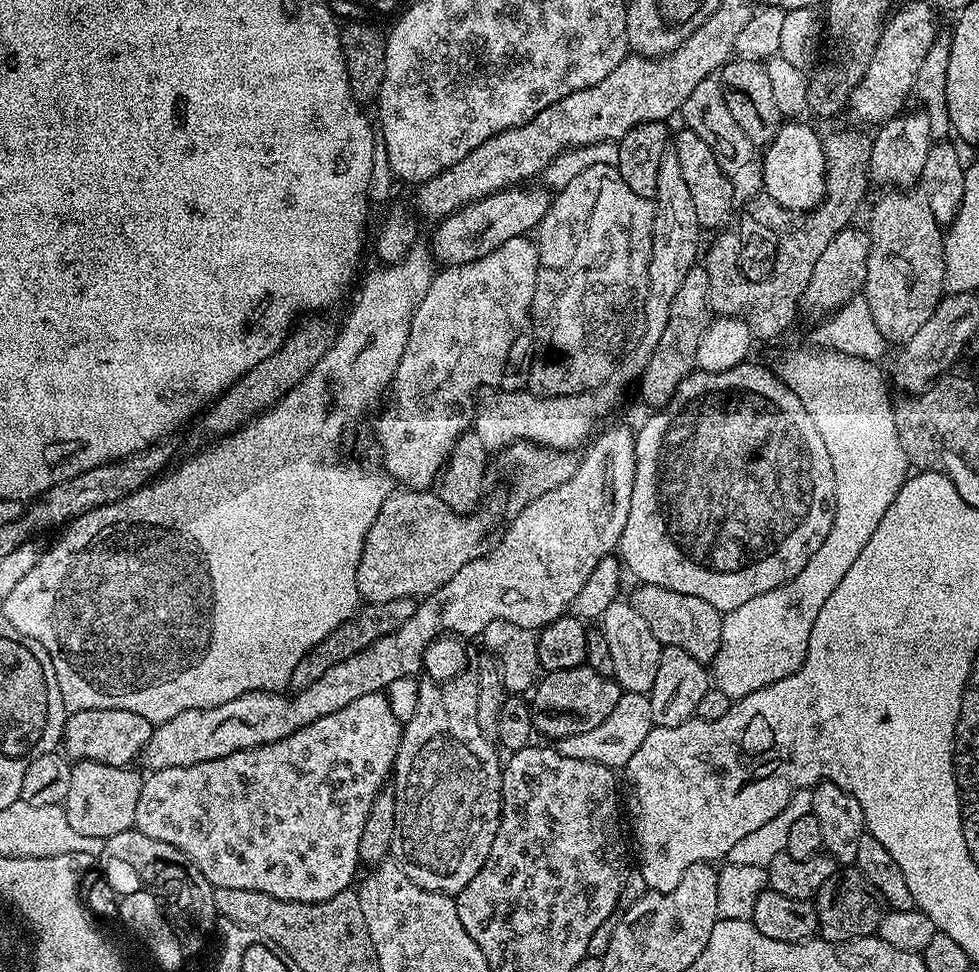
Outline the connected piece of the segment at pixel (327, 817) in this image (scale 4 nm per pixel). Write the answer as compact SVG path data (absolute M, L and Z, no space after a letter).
M375 692L375 693L374 693L374 694L366 694L366 698L358 698L358 702L350 702L350 706L346 706L346 707L345 707L345 708L343 708L343 709L342 709L342 710L338 710L338 711L337 711L337 712L335 712L335 713L334 713L334 714L330 714L330 715L329 715L329 716L327 716L327 717L326 717L326 718L318 718L318 722L310 722L310 723L309 723L309 724L307 724L307 726L306 726L306 727L304 727L304 728L303 728L303 729L302 729L302 730L298 730L298 731L297 731L297 732L295 732L295 733L294 733L294 734L290 734L290 735L289 735L289 736L287 736L287 737L286 737L286 738L282 738L282 739L281 739L281 740L279 740L279 741L278 741L278 742L274 742L274 743L273 743L273 744L263 744L263 746L261 746L261 748L243 748L243 749L242 749L242 751L241 751L241 752L235 752L235 753L234 753L234 754L230 754L230 755L229 755L229 756L227 756L227 757L226 757L226 758L218 758L218 759L217 759L217 760L211 760L211 761L210 761L210 762L202 762L202 763L201 763L201 764L195 764L195 766L193 766L193 767L192 767L192 768L191 768L191 767L190 767L190 766L182 766L182 767L181 767L181 768L167 768L167 769L166 769L166 770L158 770L158 771L157 771L157 772L152 772L152 773L151 773L151 775L149 775L149 777L150 777L150 778L149 778L149 777L147 777L147 779L145 779L145 780L144 780L144 785L143 785L143 786L142 786L142 794L140 794L140 795L139 795L139 796L138 796L138 811L137 811L137 813L135 813L135 814L134 814L134 818L135 818L135 819L136 819L136 823L135 823L135 825L134 825L134 827L136 827L136 829L137 829L137 830L139 830L139 831L140 831L140 832L141 832L141 833L142 833L142 834L146 834L146 838L158 838L158 842L166 842L166 843L167 843L167 844L169 844L169 845L170 845L170 846L174 846L174 847L175 847L175 848L177 848L177 850L178 850L178 851L180 851L180 852L184 852L184 853L185 853L185 854L186 854L186 855L188 855L188 857L189 857L189 858L191 858L191 860L192 860L192 863L194 863L194 864L196 864L196 865L197 865L197 866L198 866L198 870L202 870L202 874L203 874L203 875L204 875L204 876L205 876L205 878L207 878L207 880L208 880L208 882L209 882L209 885L211 885L211 887L212 887L212 888L233 888L233 889L234 889L234 890L258 890L258 891L259 891L259 892L261 892L261 893L262 893L262 894L270 894L270 895L271 895L271 896L273 896L273 897L274 897L274 898L278 898L278 899L279 899L279 900L293 900L293 901L294 901L294 902L302 902L302 903L303 903L303 904L317 904L317 903L318 903L318 902L326 902L326 901L327 901L327 900L329 900L329 899L330 899L330 898L334 898L334 894L338 894L338 893L339 893L339 892L347 892L347 891L349 891L349 889L351 889L351 888L352 888L352 887L353 887L353 884L354 884L354 881L355 881L355 880L356 880L356 879L357 879L357 876L356 876L356 867L358 867L358 866L359 866L359 867L361 867L361 864L362 864L362 861L361 861L361 858L360 858L360 855L359 855L359 854L358 854L358 842L359 842L359 841L360 841L360 839L361 839L361 838L362 838L362 826L366 826L366 814L370 814L370 808L371 808L371 807L372 807L372 806L374 806L374 800L375 800L375 798L376 798L376 796L377 796L377 794L379 794L379 793L380 793L380 790L381 790L381 788L383 788L383 787L385 787L385 785L387 785L387 784L388 784L388 783L389 783L389 780L390 780L390 777L391 777L391 776L392 776L392 775L393 775L393 772L394 772L394 769L395 769L395 766L396 766L396 748L397 748L397 746L398 746L398 745L400 745L400 733L401 733L401 731L402 731L402 724L401 724L401 721L398 721L398 720L396 720L396 719L395 719L395 718L394 718L394 714L393 714L393 713L392 713L392 711L391 711L391 710L390 710L390 706L389 706L389 705L388 705L388 698L387 698L387 695L384 695L384 694L381 694L381 693L379 693L379 692Z

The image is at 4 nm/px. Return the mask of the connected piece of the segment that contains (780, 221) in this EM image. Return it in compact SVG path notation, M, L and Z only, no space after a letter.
M832 132L823 137L822 143L824 156L828 160L828 174L826 194L818 207L811 208L809 212L792 212L789 208L780 208L778 202L774 202L767 194L760 194L757 200L752 200L745 206L740 221L733 228L725 227L719 233L721 236L713 242L712 249L708 252L706 267L710 278L709 308L716 316L737 316L744 320L753 337L760 339L761 336L764 340L772 340L791 326L822 250L826 249L840 231L855 221L852 219L868 188L870 189L868 163L872 141L867 135L864 137L860 132Z

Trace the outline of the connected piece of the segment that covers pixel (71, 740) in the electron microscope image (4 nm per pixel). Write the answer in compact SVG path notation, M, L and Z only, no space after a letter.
M78 710L64 721L62 748L73 761L93 760L123 768L143 753L154 725L134 710Z

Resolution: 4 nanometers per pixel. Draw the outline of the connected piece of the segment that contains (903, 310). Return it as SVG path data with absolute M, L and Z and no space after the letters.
M908 190L885 192L866 224L871 240L862 299L870 306L874 326L878 326L885 341L903 346L918 334L945 295L944 236L942 225L930 214L923 195L911 196Z

